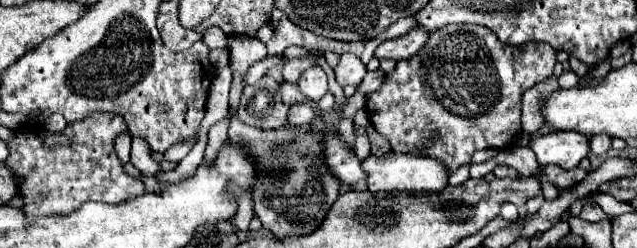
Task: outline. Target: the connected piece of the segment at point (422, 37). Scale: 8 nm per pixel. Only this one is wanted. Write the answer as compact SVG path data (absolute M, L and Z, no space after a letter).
M413 28L395 40L385 40L383 44L379 44L379 48L375 50L375 56L379 60L383 60L383 58L391 58L397 62L407 60L407 58L415 56L427 42L429 42L429 30Z

